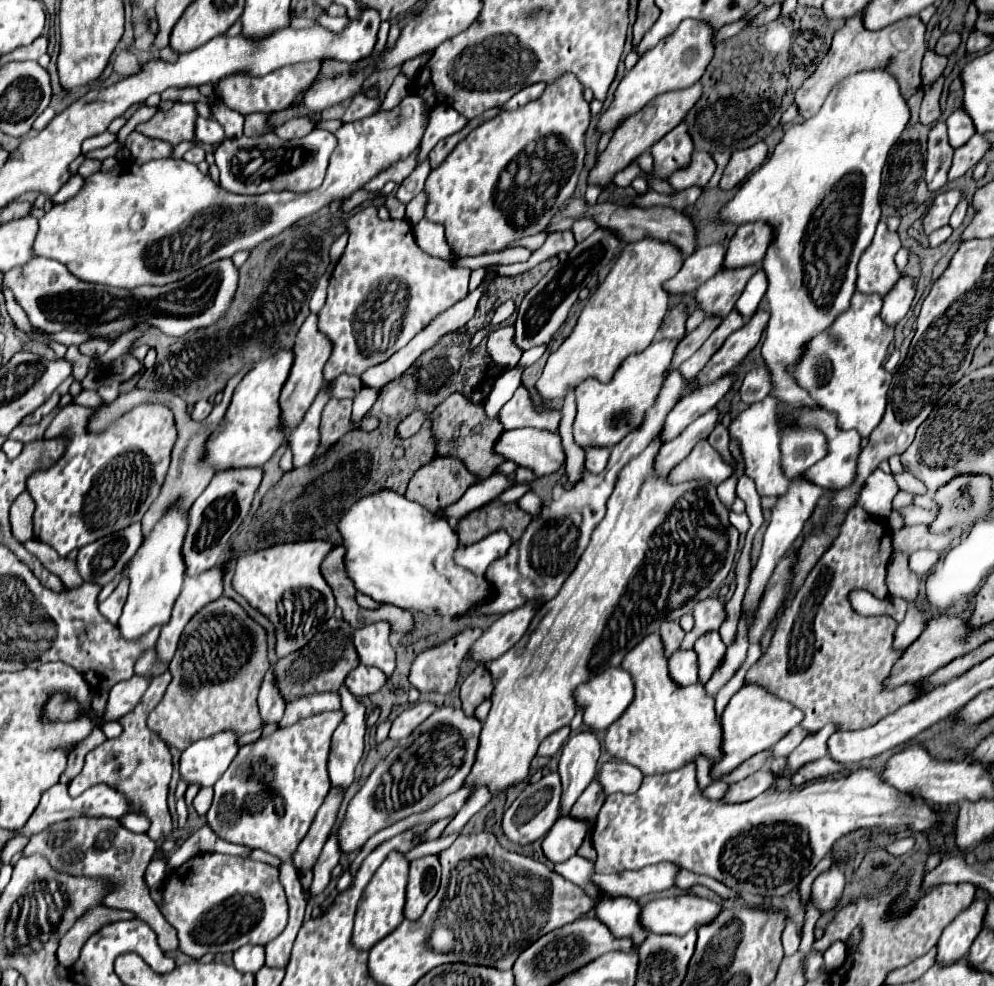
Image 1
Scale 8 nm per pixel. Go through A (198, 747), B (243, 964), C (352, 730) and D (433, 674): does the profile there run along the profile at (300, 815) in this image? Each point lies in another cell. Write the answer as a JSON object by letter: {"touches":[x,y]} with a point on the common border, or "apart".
{"A":{"touches":[227,768]},"B":{"touches":[264,955]},"C":{"touches":[329,749]},"D":"apart"}

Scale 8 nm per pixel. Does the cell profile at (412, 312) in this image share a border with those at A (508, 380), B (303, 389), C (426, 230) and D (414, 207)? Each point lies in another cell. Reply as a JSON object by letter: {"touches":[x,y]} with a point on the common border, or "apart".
{"A":"apart","B":{"touches":[332,348]},"C":{"touches":[426,251]},"D":{"touches":[408,222]}}

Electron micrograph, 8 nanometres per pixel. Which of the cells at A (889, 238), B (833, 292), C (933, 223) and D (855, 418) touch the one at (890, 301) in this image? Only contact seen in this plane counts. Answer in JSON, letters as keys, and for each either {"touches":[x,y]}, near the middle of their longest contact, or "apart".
{"A":{"touches":[892,287]},"B":"apart","C":"apart","D":{"touches":[881,316]}}

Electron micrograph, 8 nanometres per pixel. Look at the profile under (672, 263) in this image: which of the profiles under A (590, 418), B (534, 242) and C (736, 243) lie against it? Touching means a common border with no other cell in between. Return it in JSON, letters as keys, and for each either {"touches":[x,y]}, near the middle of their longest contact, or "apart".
{"A":{"touches":[617,368]},"B":"apart","C":"apart"}

